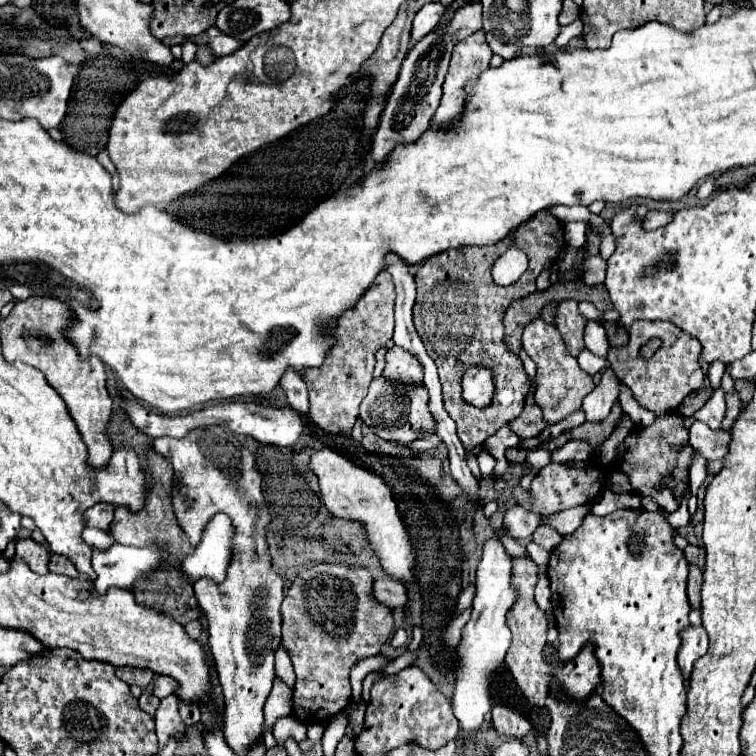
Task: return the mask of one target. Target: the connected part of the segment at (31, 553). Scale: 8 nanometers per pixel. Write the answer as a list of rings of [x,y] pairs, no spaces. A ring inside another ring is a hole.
[[[29,537],[29,539],[17,539],[17,545],[15,545],[15,547],[17,547],[15,555],[17,555],[19,559],[23,559],[33,573],[43,575],[43,573],[49,571],[49,569],[47,569],[49,549],[47,549],[45,545],[39,545],[39,543],[35,543],[35,541]]]

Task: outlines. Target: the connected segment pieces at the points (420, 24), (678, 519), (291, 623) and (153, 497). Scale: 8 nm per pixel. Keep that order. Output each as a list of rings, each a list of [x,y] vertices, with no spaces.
[[[431,1],[427,5],[423,5],[415,19],[413,19],[413,31],[411,31],[411,39],[419,41],[421,37],[425,37],[431,29],[435,29],[435,25],[441,21],[445,13],[445,7],[439,1]]]
[[[688,487],[679,509],[674,512],[668,513],[667,521],[674,529],[686,526],[690,521],[690,514],[687,506],[690,494],[690,489]]]
[[[317,563],[303,567],[293,579],[283,605],[283,641],[291,655],[295,667],[295,687],[293,687],[293,717],[305,725],[325,723],[333,715],[341,713],[351,701],[349,673],[365,657],[377,655],[387,643],[393,631],[391,609],[377,601],[373,595],[373,579],[365,569],[347,569],[345,565]]]
[[[149,465],[149,471],[153,475],[153,485],[149,487],[145,495],[145,505],[139,511],[131,511],[129,507],[115,507],[115,519],[111,523],[111,535],[115,541],[123,545],[145,545],[151,537],[159,537],[159,541],[171,541],[171,545],[179,545],[179,549],[193,549],[187,533],[183,533],[181,525],[177,523],[177,517],[173,513],[173,503],[171,503],[171,479],[165,475],[163,465]]]

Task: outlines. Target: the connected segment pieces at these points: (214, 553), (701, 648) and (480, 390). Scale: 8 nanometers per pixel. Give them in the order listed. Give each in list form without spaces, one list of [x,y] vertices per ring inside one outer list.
[[[215,513],[201,535],[199,545],[193,553],[181,557],[179,573],[187,583],[195,583],[203,577],[223,583],[227,579],[227,569],[235,555],[235,527],[229,515]]]
[[[687,627],[683,631],[683,647],[677,655],[677,663],[679,663],[679,671],[683,675],[683,679],[687,681],[691,677],[693,671],[693,663],[707,653],[707,633],[703,627]]]
[[[471,367],[463,377],[465,401],[475,407],[485,407],[493,397],[495,386],[490,369]]]

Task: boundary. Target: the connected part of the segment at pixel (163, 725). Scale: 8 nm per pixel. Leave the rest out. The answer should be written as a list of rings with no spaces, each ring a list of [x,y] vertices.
[[[169,695],[161,699],[161,705],[155,713],[155,723],[157,723],[157,739],[159,739],[159,749],[167,743],[171,735],[181,737],[185,733],[185,723],[179,717],[177,711],[177,697]]]

